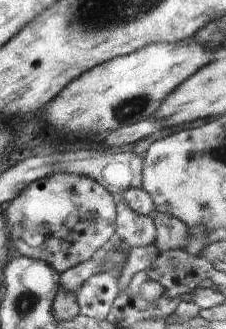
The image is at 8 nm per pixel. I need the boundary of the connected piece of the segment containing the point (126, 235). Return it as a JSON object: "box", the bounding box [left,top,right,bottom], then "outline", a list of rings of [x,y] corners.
{"box":[114,194,157,247],"outline":[[[114,194],[116,202],[116,232],[130,247],[146,247],[154,244],[157,231],[154,220],[149,215],[137,214],[122,199],[122,194]]]}

